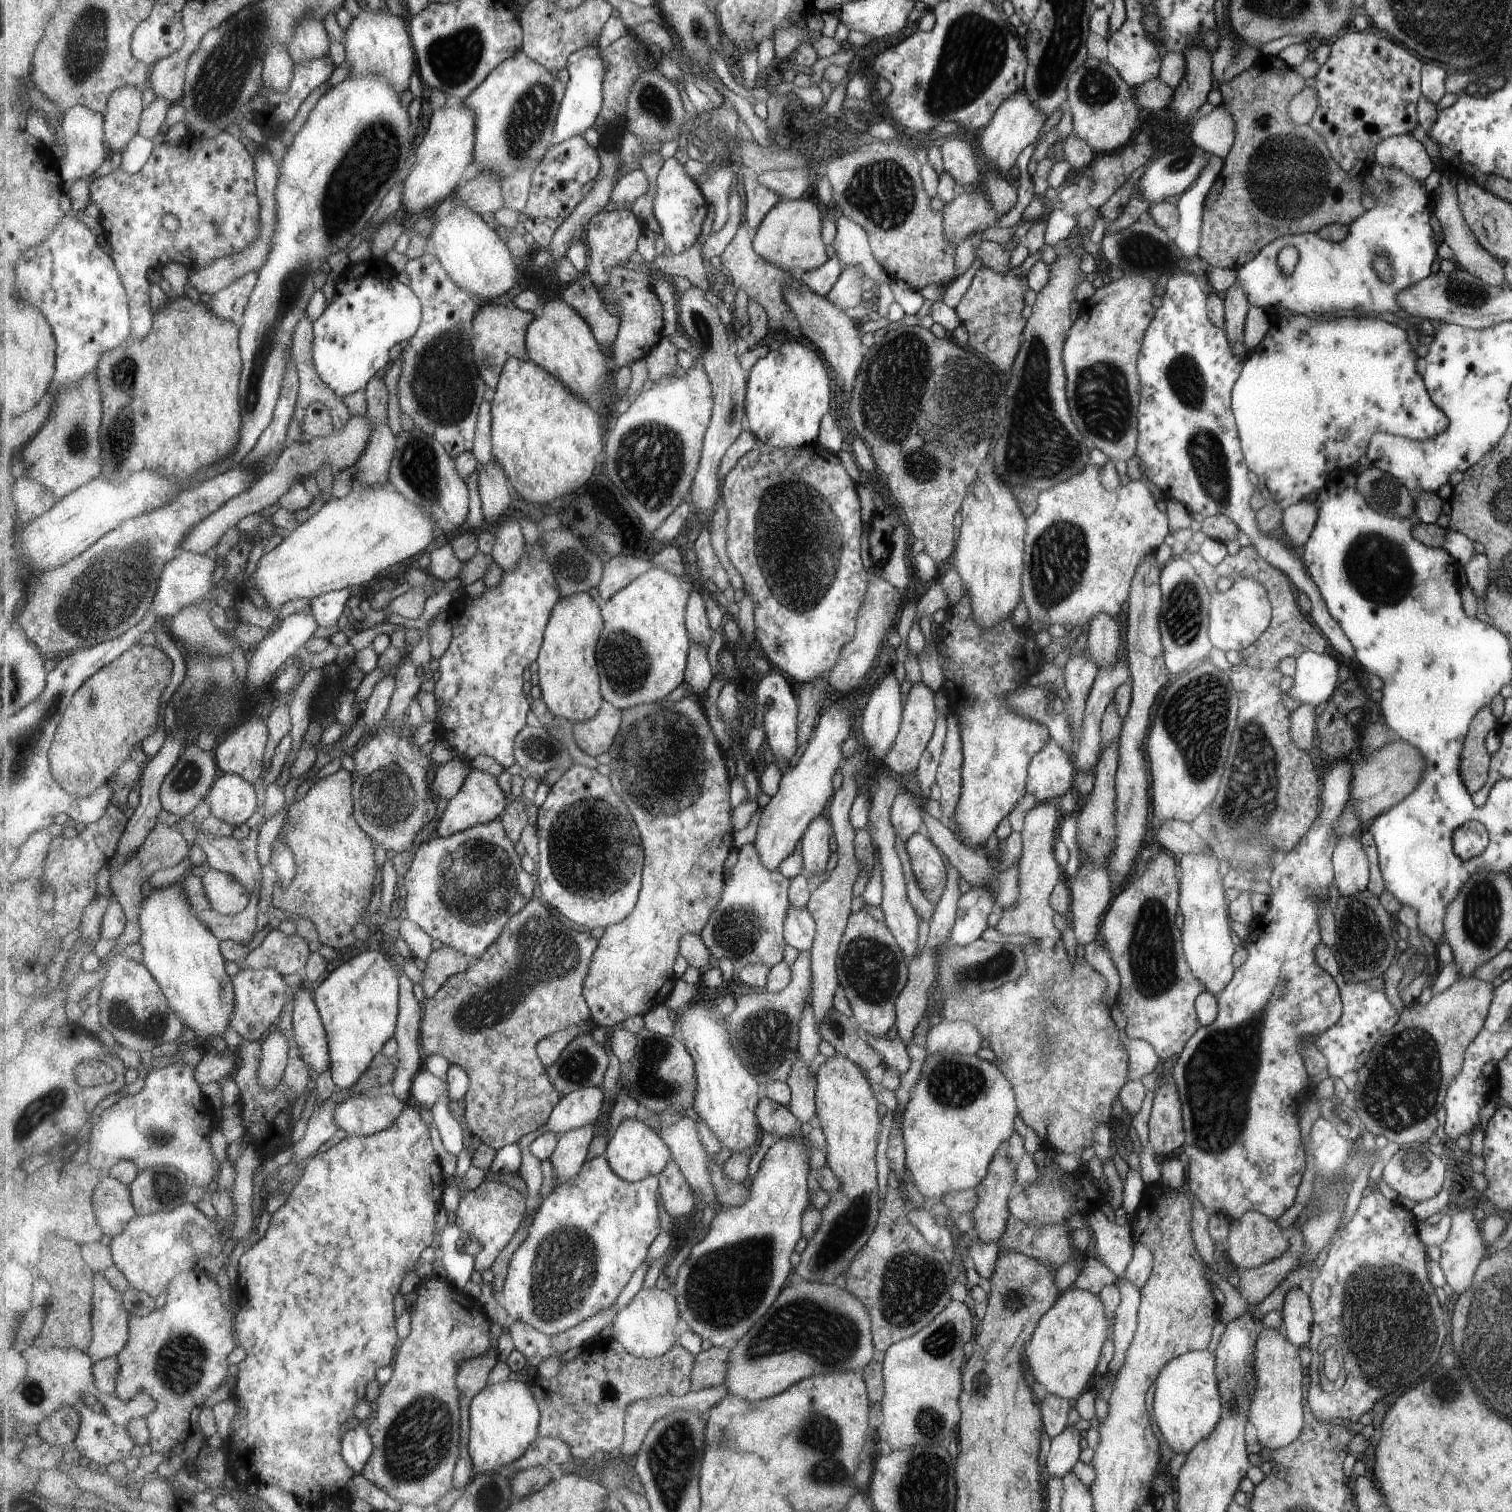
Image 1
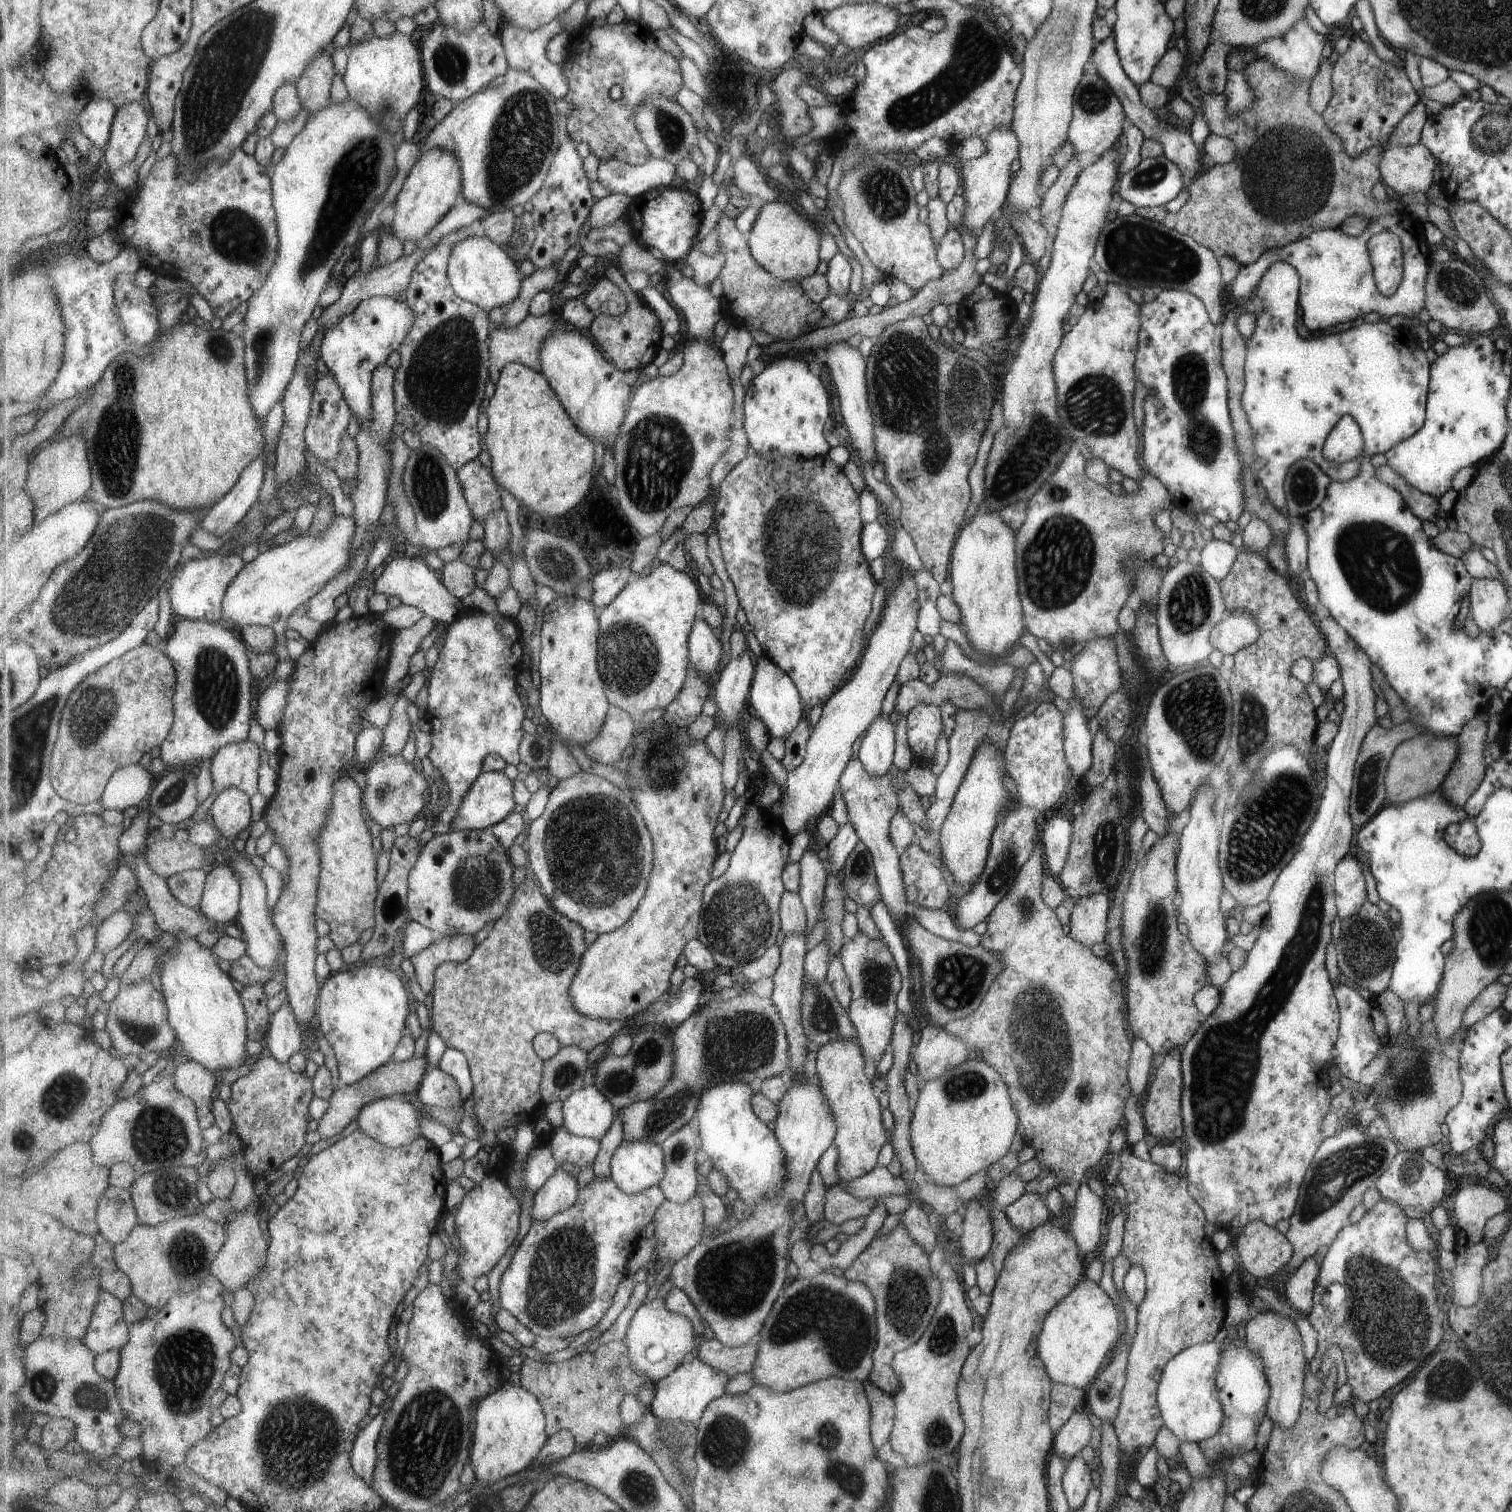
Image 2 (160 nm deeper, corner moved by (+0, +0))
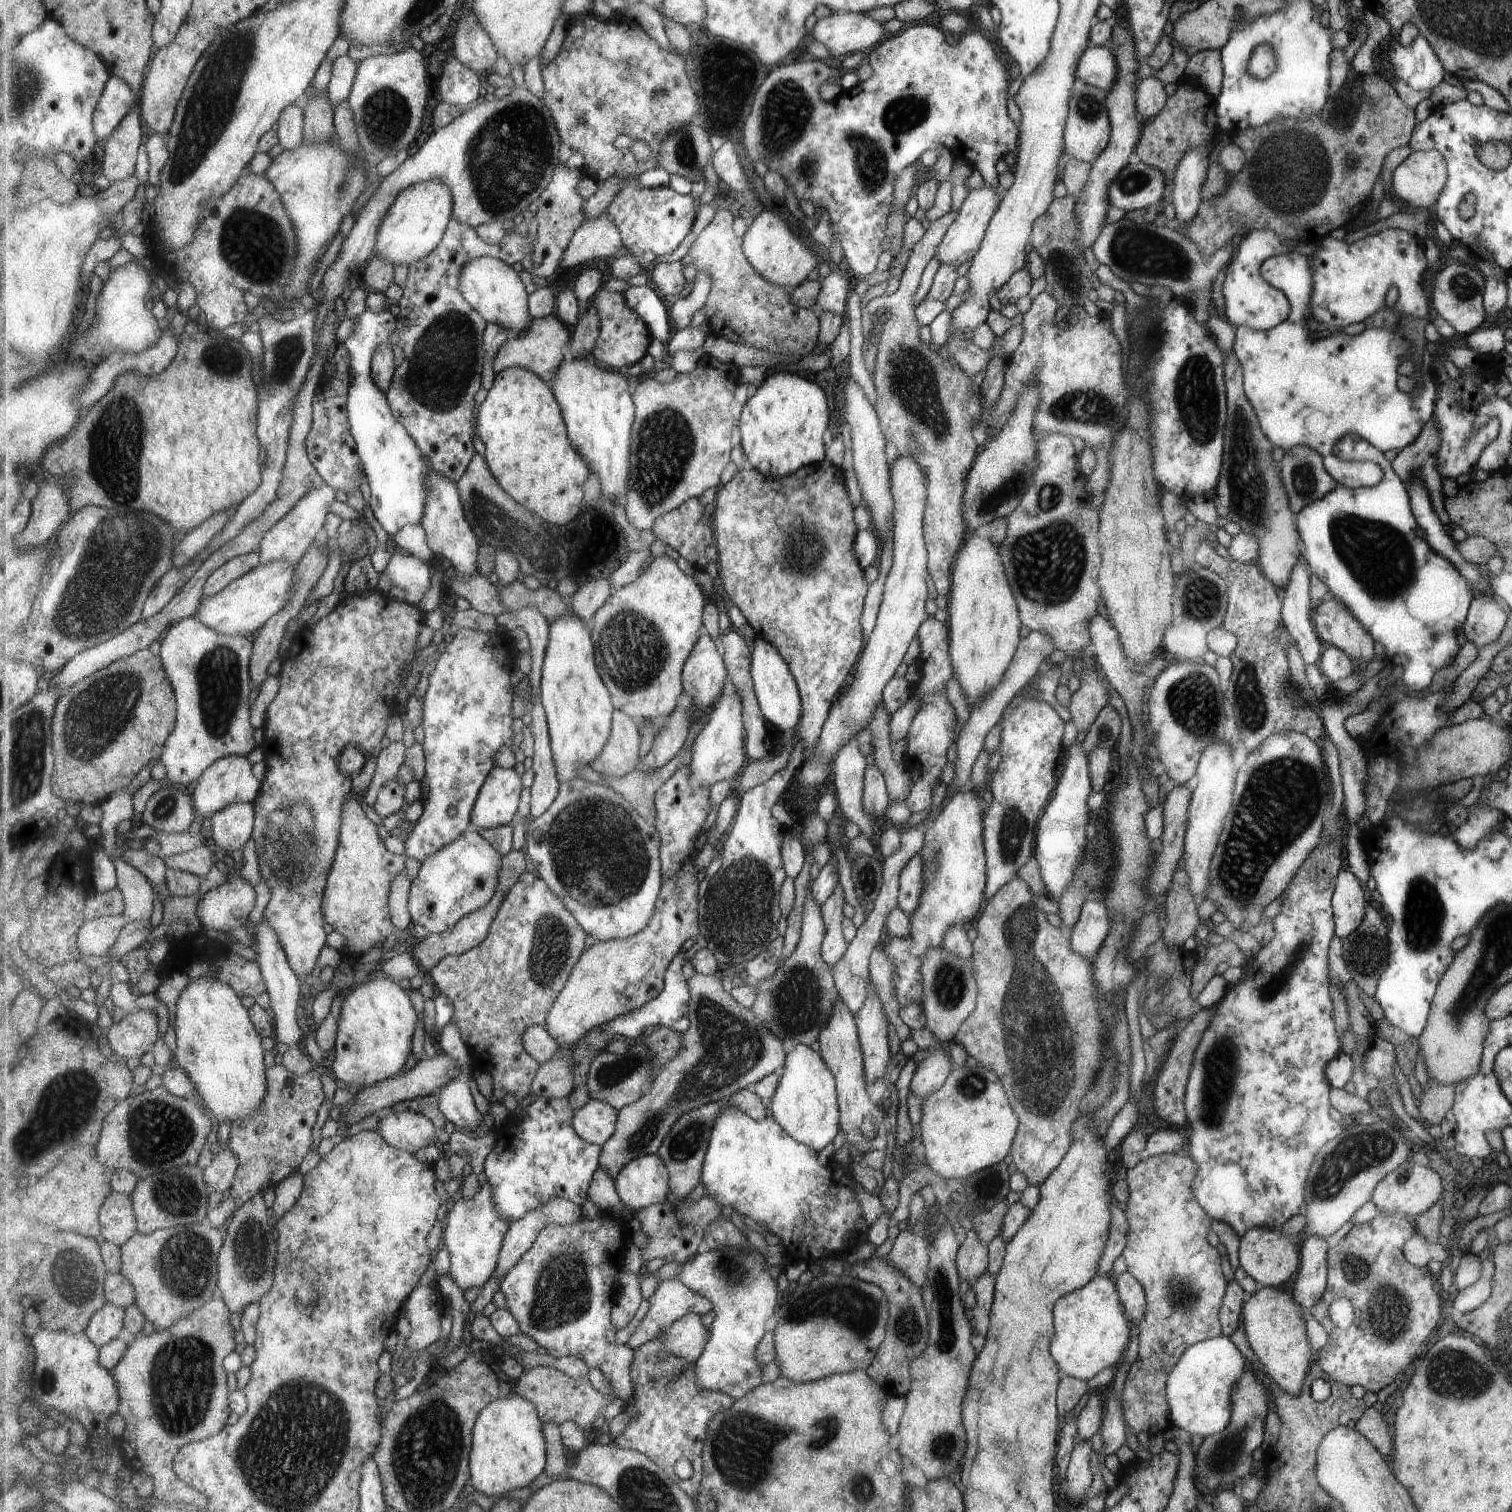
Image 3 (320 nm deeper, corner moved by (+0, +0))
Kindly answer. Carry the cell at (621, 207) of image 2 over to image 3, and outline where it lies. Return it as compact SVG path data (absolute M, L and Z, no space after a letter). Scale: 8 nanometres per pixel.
M607 210L596 219L584 220L560 260L561 269L575 268L595 258L610 262L620 254L623 246L621 231Z

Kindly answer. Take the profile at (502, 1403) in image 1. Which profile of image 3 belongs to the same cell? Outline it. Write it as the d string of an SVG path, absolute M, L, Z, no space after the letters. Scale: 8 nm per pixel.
M515 1392L485 1406L474 1429L470 1463L473 1488L495 1500L501 1498L500 1494L505 1496L511 1490L529 1486L543 1474L547 1464L547 1442L537 1404Z

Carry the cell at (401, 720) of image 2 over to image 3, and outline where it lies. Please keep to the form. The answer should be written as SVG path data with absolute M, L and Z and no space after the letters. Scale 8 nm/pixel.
M392 741L388 747L379 753L375 776L369 790L362 799L365 805L373 807L377 802L382 786L397 778L398 772L407 758L407 749L403 741Z

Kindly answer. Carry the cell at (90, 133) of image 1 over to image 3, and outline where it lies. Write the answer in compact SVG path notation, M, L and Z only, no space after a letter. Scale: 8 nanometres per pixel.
M112 75L96 106L94 127L103 144L140 100L124 78Z

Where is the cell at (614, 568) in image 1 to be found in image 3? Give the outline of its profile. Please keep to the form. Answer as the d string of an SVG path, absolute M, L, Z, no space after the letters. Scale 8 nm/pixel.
M608 578L579 586L569 603L573 612L586 622L592 622L595 613L611 598L612 584Z

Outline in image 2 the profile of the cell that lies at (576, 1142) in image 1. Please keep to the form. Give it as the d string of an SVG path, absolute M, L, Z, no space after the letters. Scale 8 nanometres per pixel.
M564 1168L558 1169L534 1196L532 1223L553 1218L557 1213L575 1206L579 1191L576 1177L569 1174Z

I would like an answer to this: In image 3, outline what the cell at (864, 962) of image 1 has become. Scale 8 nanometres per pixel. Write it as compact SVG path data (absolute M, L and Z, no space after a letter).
M869 980L863 1004L855 1014L855 1019L860 1049L863 1051L864 1078L869 1083L883 1080L883 1076L886 1076L885 1064L890 1060L885 1014Z

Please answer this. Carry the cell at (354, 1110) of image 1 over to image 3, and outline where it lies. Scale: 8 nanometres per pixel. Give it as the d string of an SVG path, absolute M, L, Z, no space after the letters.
M399 1106L397 1111L384 1111L380 1117L379 1132L389 1144L401 1148L402 1151L415 1153L419 1152L419 1150L423 1150L423 1148L427 1148L429 1144L438 1145L433 1121L427 1118L423 1113L416 1113L415 1111Z

